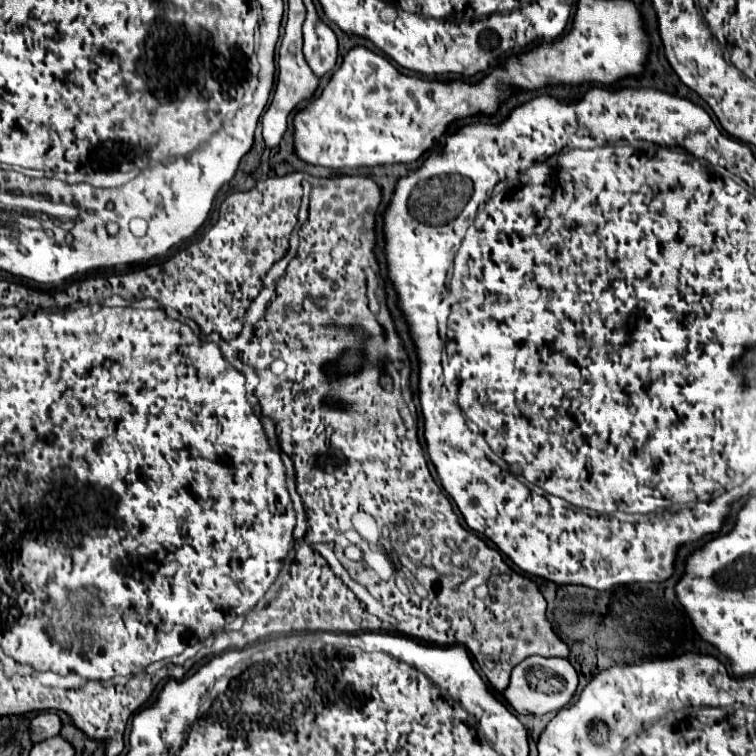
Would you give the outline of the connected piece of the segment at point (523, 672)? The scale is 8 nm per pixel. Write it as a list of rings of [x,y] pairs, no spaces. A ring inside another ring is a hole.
[[[533,655],[523,659],[519,665],[515,665],[511,673],[511,681],[507,689],[501,691],[501,697],[505,705],[509,705],[513,711],[521,715],[527,715],[527,713],[545,715],[549,711],[563,709],[571,701],[575,689],[577,689],[577,671],[567,659],[559,659],[559,657],[547,659],[547,657]]]

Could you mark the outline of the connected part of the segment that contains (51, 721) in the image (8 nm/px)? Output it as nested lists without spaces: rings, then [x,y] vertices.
[[[39,713],[29,723],[31,741],[39,743],[39,741],[45,741],[49,737],[55,737],[59,733],[59,725],[61,725],[61,721],[55,713]]]

